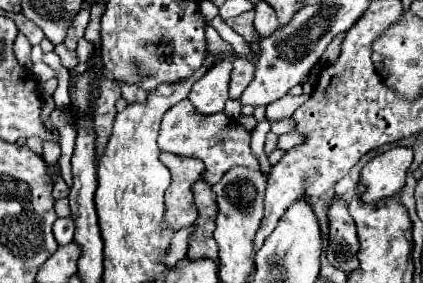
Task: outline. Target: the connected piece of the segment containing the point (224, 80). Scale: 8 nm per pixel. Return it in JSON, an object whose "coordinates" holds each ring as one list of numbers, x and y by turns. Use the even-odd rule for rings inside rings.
{"coordinates":[[219,60,213,64,213,68,207,68,207,72,191,86,189,100,199,114,209,116,225,110,225,102,229,100,229,78,231,62]]}

